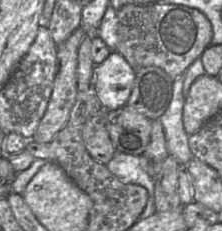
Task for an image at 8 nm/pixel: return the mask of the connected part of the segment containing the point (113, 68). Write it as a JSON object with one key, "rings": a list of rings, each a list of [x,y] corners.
{"rings":[[[117,51],[93,69],[94,86],[105,110],[116,110],[127,105],[132,92],[136,71]]]}

